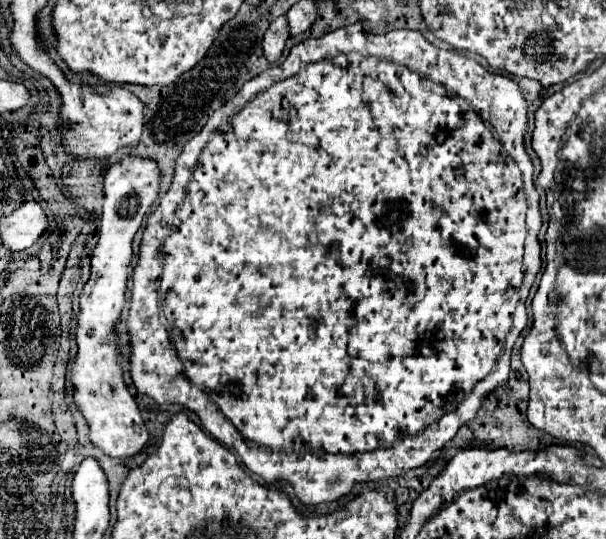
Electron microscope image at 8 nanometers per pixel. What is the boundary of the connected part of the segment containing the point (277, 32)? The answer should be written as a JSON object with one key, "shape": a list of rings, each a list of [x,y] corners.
{"shape":[[[279,16],[277,20],[273,20],[271,26],[267,28],[267,32],[263,36],[263,56],[267,58],[267,62],[277,62],[281,58],[285,42],[289,38],[287,30],[289,28],[287,28],[285,16]]]}

